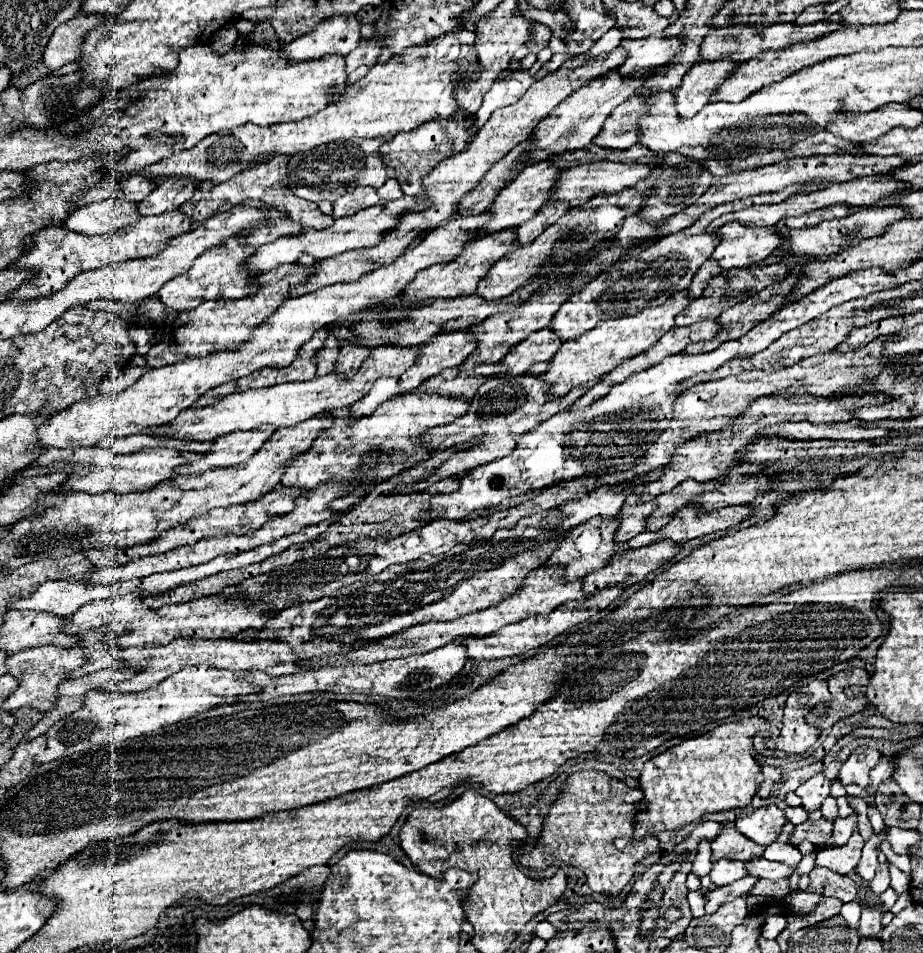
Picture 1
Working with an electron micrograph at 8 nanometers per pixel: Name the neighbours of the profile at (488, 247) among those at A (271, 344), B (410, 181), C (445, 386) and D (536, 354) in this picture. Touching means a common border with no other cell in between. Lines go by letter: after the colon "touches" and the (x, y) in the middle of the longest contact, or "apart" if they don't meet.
A: touches (441, 263)
B: apart
C: apart
D: apart

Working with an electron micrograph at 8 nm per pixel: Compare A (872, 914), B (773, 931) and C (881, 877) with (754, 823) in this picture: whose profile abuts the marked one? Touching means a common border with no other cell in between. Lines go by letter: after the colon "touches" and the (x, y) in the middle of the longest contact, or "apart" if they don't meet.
A: apart
B: apart
C: apart

